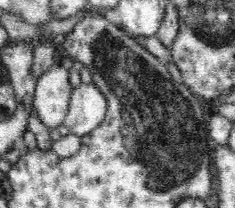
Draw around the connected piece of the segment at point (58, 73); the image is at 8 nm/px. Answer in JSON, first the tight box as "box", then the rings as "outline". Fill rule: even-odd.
{"box":[34,65,74,130],"outline":[[[54,65],[37,80],[34,110],[49,130],[64,125],[74,80],[74,74],[62,65]]]}

